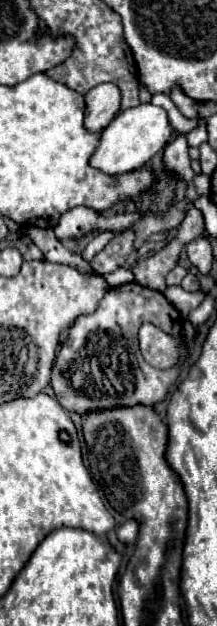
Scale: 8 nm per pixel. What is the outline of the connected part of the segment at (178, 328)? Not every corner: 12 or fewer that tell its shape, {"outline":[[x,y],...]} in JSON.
{"outline":[[137,282],[71,326],[51,370],[79,416],[155,406],[177,372],[151,368],[137,330],[183,336],[179,310]]}

